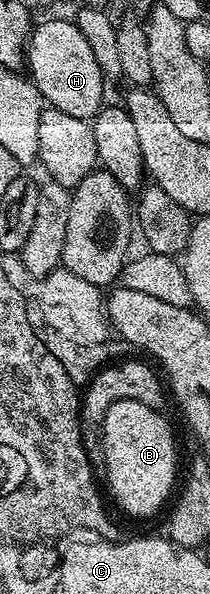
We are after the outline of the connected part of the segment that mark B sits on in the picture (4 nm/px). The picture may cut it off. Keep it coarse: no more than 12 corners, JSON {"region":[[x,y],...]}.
{"region":[[164,414],[104,415],[104,480],[130,517],[160,512],[178,477]]}

